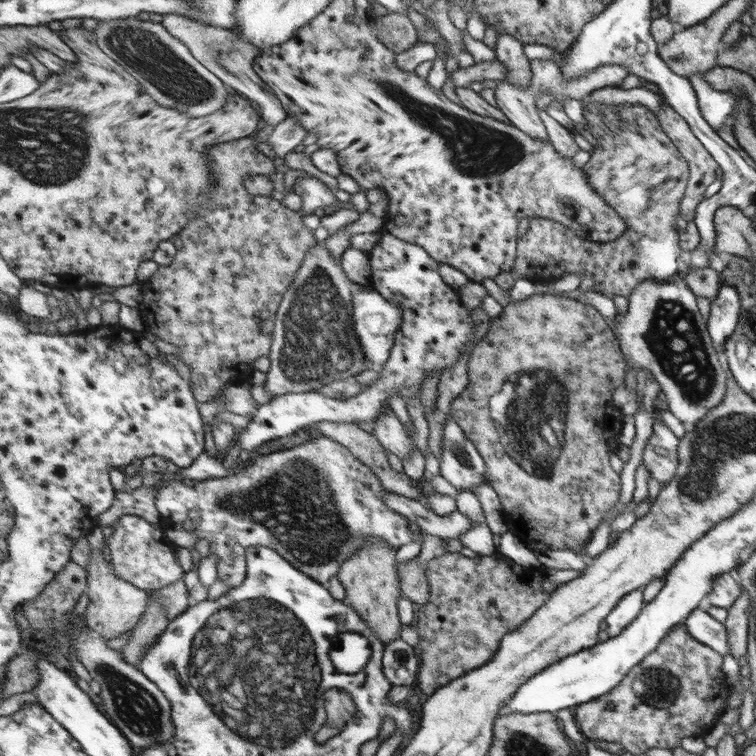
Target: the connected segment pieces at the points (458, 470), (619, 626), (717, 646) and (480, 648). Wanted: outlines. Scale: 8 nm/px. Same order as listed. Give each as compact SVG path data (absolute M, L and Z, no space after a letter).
M446 418L444 424L439 474L458 491L474 490L486 482L484 459L452 418Z
M643 588L633 590L631 594L624 597L607 618L608 628L605 631L608 637L615 638L623 633L639 617L645 604Z
M696 609L686 618L685 626L694 639L711 647L724 657L731 655L728 632L722 622L715 620L706 612Z
M440 552L428 561L426 575L430 586L429 604L417 607L416 626L422 649L416 687L428 697L456 678L471 670L486 665L502 648L502 641L508 634L520 630L546 602L551 602L552 590L548 590L548 570L543 567L522 567L504 556L469 558L462 553Z

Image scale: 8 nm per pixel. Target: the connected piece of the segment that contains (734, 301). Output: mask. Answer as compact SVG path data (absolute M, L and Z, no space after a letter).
M722 286L710 306L708 332L716 352L724 351L727 337L733 334L740 318L740 295L732 286Z

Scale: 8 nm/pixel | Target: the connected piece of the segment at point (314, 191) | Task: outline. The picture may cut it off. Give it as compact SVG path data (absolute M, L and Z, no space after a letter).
M308 175L300 177L295 182L295 192L299 194L304 203L304 214L316 213L318 210L325 211L332 204L336 204L336 191L330 185L327 185L321 178Z

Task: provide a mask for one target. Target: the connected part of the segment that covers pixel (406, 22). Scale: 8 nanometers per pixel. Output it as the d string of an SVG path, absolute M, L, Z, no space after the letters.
M388 12L387 15L373 21L373 25L376 37L396 54L419 44L414 23L406 14Z

